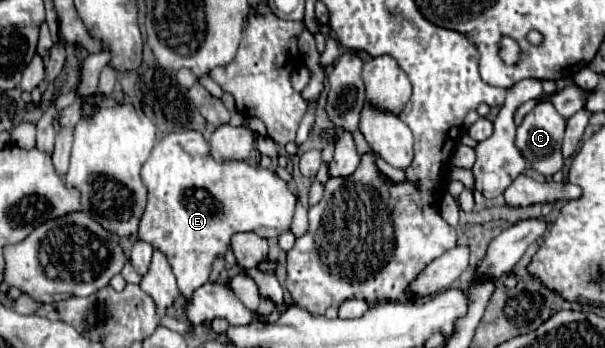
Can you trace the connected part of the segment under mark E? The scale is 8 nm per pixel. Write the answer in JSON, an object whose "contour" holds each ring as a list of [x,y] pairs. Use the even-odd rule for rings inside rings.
{"contour":[[[199,131],[169,133],[155,145],[141,173],[147,187],[147,207],[141,217],[137,239],[151,243],[167,257],[177,279],[177,287],[185,295],[187,303],[191,301],[193,291],[209,281],[217,255],[225,255],[231,249],[233,233],[253,231],[265,239],[279,237],[289,229],[295,211],[295,195],[279,175],[245,161],[215,161],[209,153],[211,147]]]}

